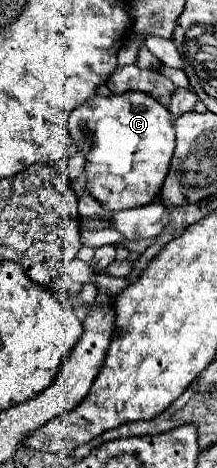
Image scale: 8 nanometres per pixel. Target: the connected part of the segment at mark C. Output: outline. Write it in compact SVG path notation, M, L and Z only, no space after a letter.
M126 91L122 95L92 95L86 103L78 105L68 119L68 133L76 145L82 145L86 155L86 173L88 183L86 191L96 197L104 207L116 211L124 207L140 207L148 205L164 183L164 177L170 167L170 159L174 153L174 129L170 111L158 103L152 95L144 91Z

